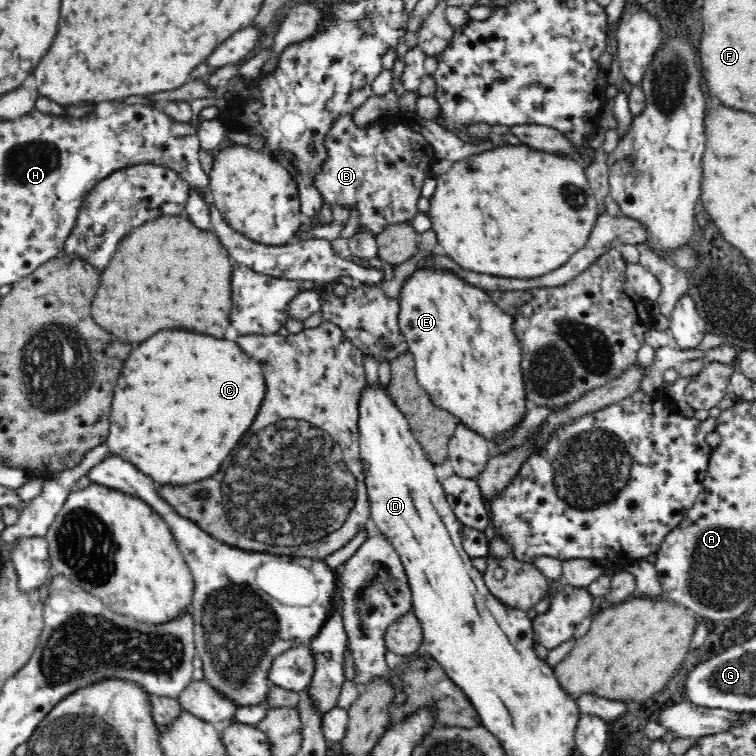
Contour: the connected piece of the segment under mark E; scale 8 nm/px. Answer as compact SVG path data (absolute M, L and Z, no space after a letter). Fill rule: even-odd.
M426 266L425 268L416 269L404 280L399 292L398 303L400 303L398 327L400 327L400 332L406 339L408 350L413 354L417 382L427 393L432 403L436 404L436 407L447 410L460 423L470 427L470 430L478 432L478 435L482 435L488 441L497 434L508 432L516 422L521 420L524 413L527 412L527 397L521 368L522 351L520 350L517 336L514 334L512 316L505 313L497 304L494 304L492 298L484 290L476 288L473 284L468 284L459 274L456 274L449 268L427 268Z

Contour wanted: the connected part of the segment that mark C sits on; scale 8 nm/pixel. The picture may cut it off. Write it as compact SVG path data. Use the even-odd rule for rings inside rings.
M160 330L136 346L114 386L111 426L105 441L109 452L131 462L154 482L196 482L218 472L222 460L254 422L266 394L263 370L232 340L190 330Z

